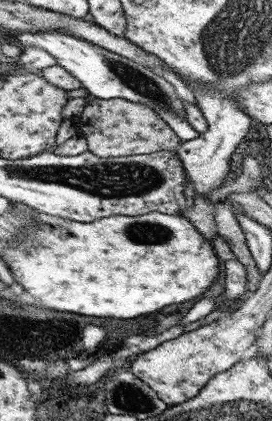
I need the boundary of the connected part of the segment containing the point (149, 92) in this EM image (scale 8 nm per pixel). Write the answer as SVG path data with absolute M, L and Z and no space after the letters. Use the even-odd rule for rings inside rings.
M60 30L52 32L21 32L16 36L26 48L42 48L51 54L58 66L68 70L88 91L90 98L123 99L144 104L151 109L182 141L192 141L200 134L188 123L187 108L174 86L162 74L155 73L132 60L99 48L96 44Z

